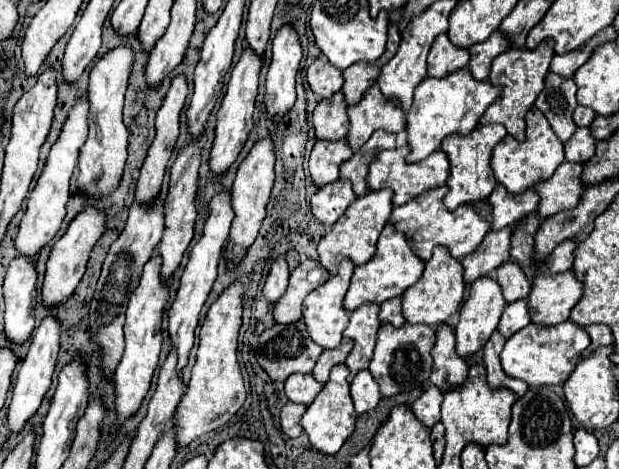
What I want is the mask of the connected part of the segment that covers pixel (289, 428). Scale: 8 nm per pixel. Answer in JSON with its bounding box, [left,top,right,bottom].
[280,403,306,439]

